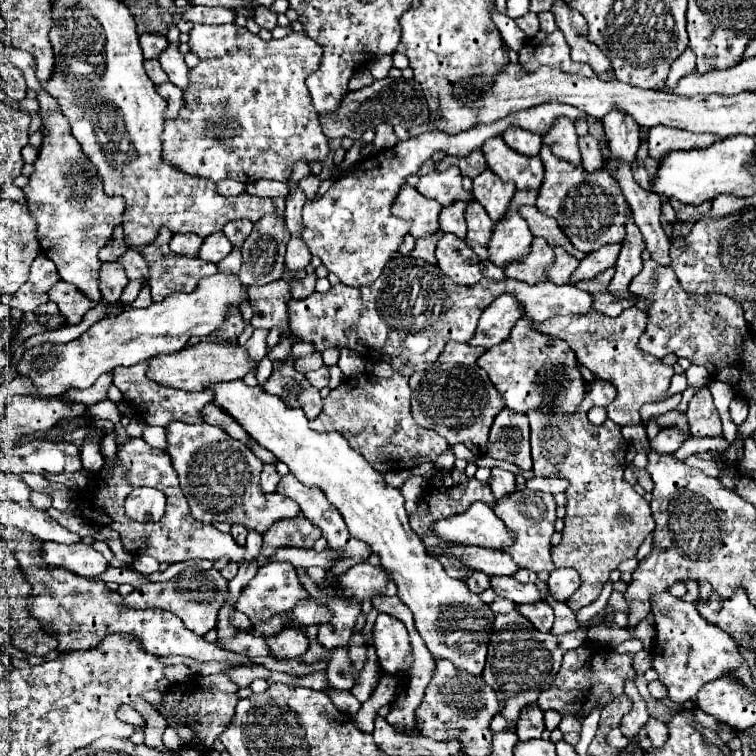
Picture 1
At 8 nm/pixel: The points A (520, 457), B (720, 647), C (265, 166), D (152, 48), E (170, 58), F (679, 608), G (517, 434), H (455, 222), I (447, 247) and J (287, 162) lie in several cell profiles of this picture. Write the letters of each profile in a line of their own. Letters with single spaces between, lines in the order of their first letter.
A G
B F
C J
D
E
H
I

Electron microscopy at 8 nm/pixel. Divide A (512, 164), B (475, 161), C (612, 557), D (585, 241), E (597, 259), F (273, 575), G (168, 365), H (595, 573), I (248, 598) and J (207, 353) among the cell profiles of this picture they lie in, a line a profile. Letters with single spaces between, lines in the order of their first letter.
A
B
C H
D
E
F I
G J

